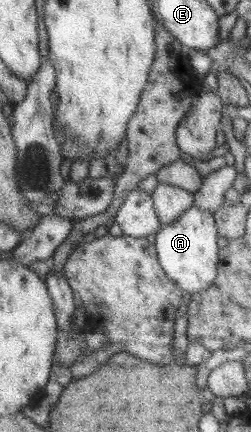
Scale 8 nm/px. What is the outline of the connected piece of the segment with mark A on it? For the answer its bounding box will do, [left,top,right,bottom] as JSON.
[154,204,218,296]

